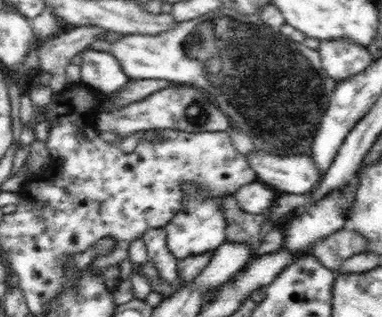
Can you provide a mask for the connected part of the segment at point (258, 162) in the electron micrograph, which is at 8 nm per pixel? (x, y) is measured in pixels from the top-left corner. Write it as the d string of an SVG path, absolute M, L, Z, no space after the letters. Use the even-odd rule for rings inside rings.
M258 148L246 157L257 181L279 194L306 194L319 185L320 175L310 154L283 157Z

